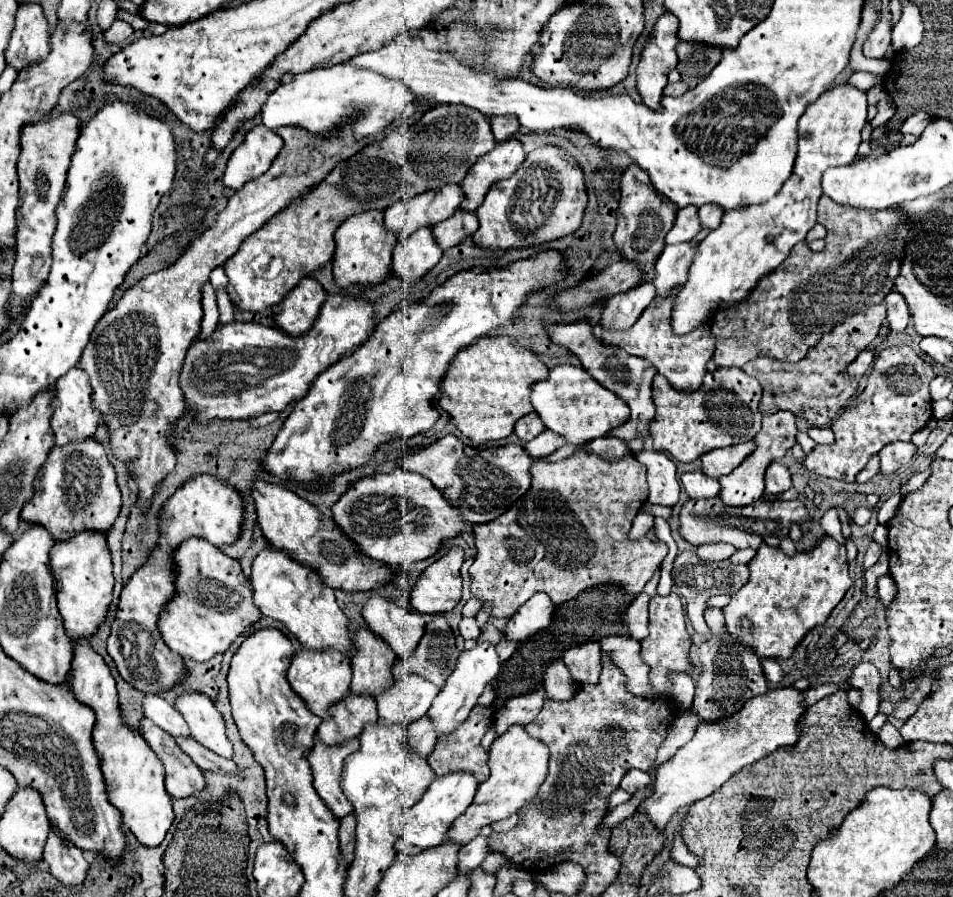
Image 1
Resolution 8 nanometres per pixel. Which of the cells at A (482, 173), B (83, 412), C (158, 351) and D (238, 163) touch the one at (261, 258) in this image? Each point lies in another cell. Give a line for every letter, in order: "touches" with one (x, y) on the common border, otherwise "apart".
A: touches (477, 160)
B: apart
C: touches (321, 180)
D: apart

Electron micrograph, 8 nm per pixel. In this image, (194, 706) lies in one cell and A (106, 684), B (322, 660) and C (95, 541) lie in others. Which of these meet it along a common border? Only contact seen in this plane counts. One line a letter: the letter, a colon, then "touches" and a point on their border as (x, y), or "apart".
A: apart
B: apart
C: apart

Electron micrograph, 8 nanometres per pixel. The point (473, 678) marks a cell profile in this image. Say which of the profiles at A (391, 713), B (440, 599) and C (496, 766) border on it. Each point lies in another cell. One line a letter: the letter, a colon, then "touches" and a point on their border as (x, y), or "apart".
A: touches (433, 700)
B: apart
C: apart

